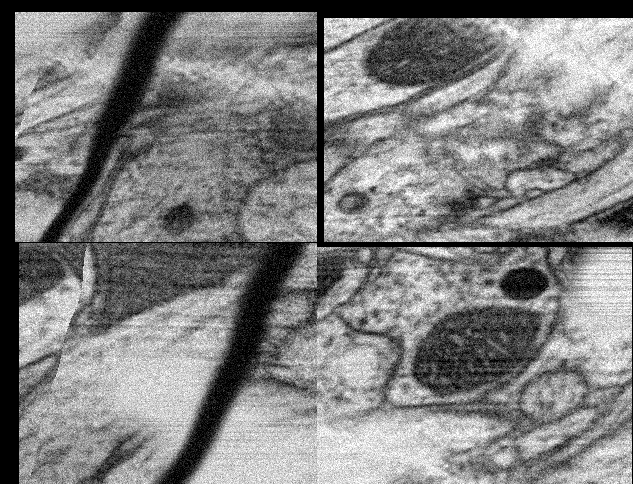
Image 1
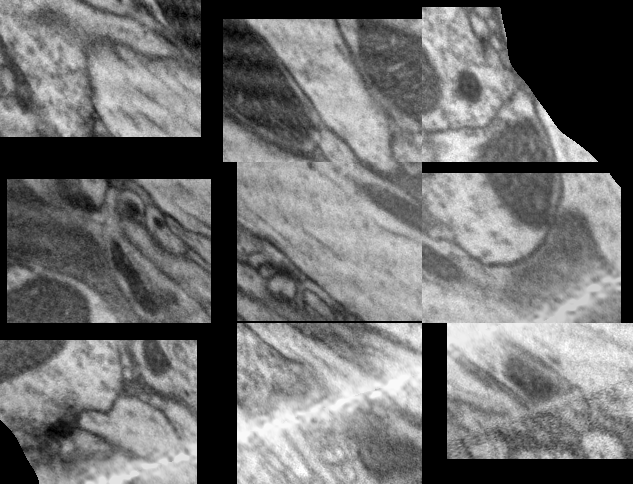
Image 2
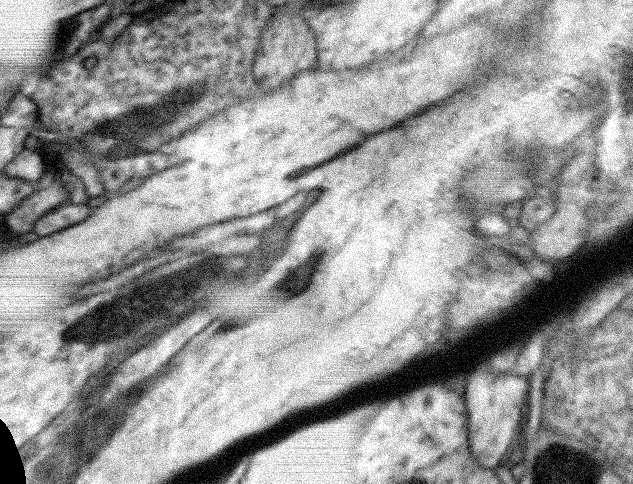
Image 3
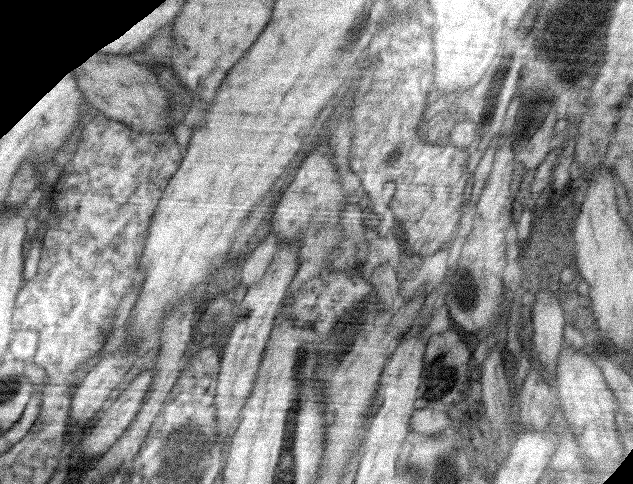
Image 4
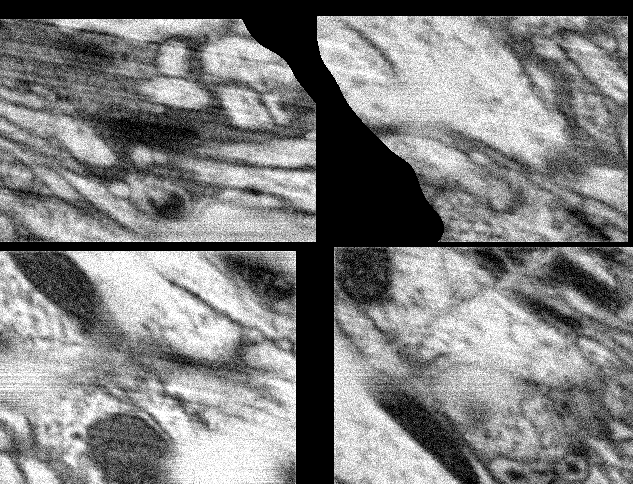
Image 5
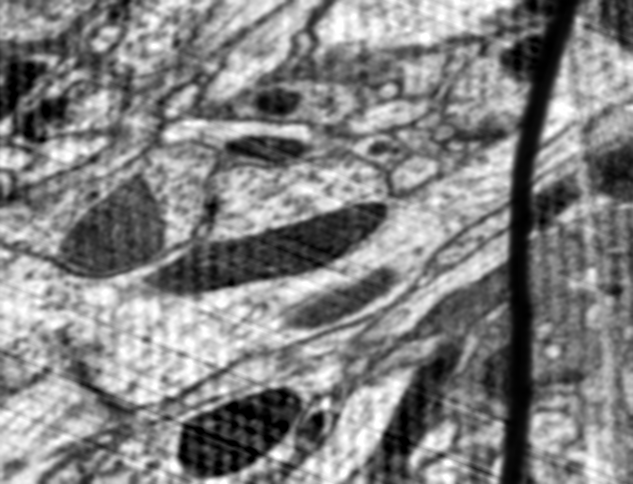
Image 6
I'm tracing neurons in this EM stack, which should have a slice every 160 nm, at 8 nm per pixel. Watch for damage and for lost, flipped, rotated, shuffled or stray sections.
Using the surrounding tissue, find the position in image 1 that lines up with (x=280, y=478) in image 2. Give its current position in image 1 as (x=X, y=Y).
(x=178, y=139)

